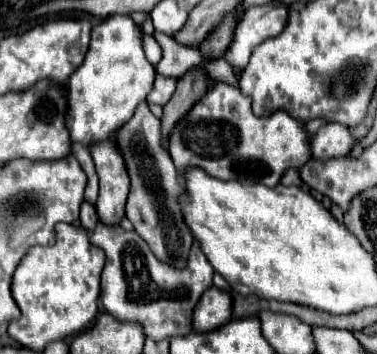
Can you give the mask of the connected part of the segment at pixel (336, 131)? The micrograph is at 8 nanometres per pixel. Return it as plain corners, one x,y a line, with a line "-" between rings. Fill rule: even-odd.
326,123
312,137
312,157
322,161
330,157
344,157
352,151
352,147
354,137
350,129
340,123

